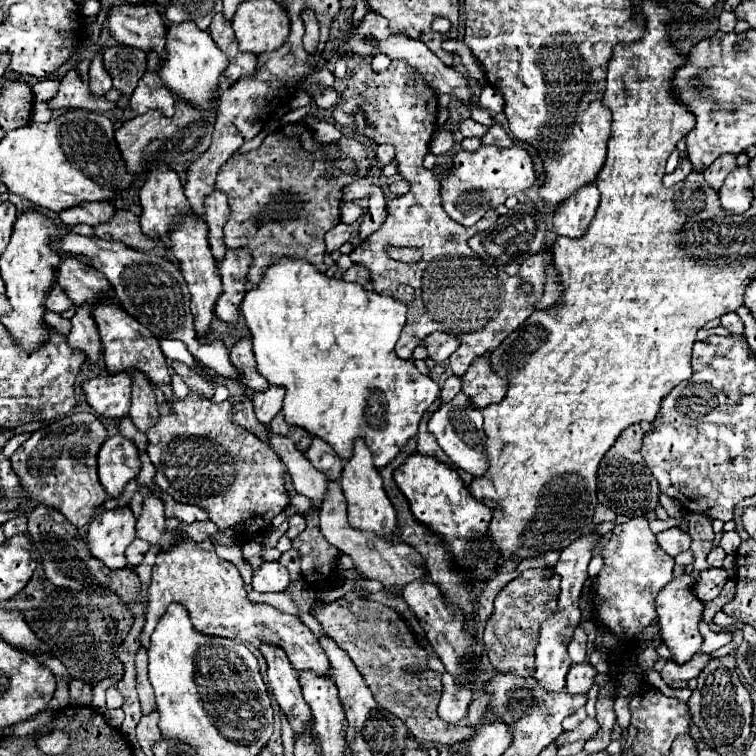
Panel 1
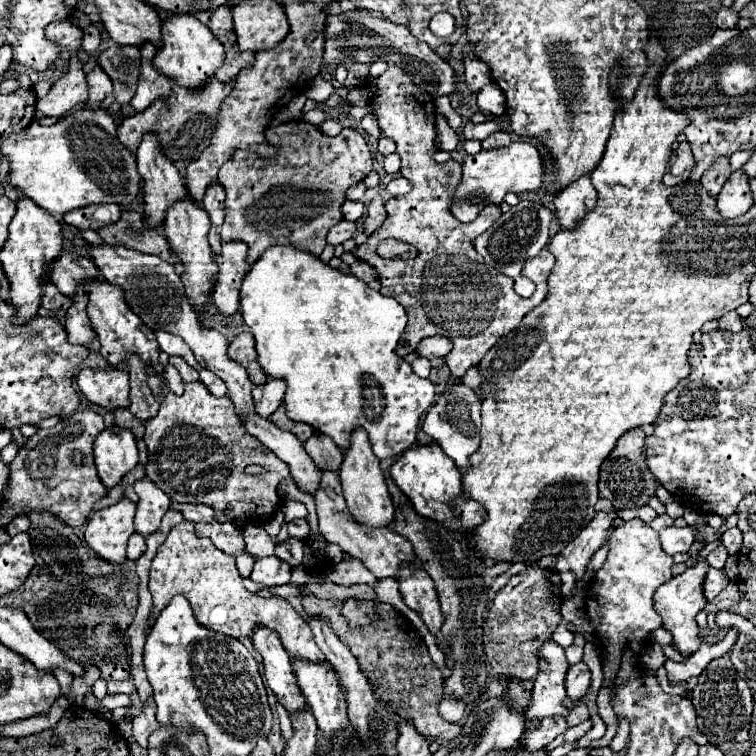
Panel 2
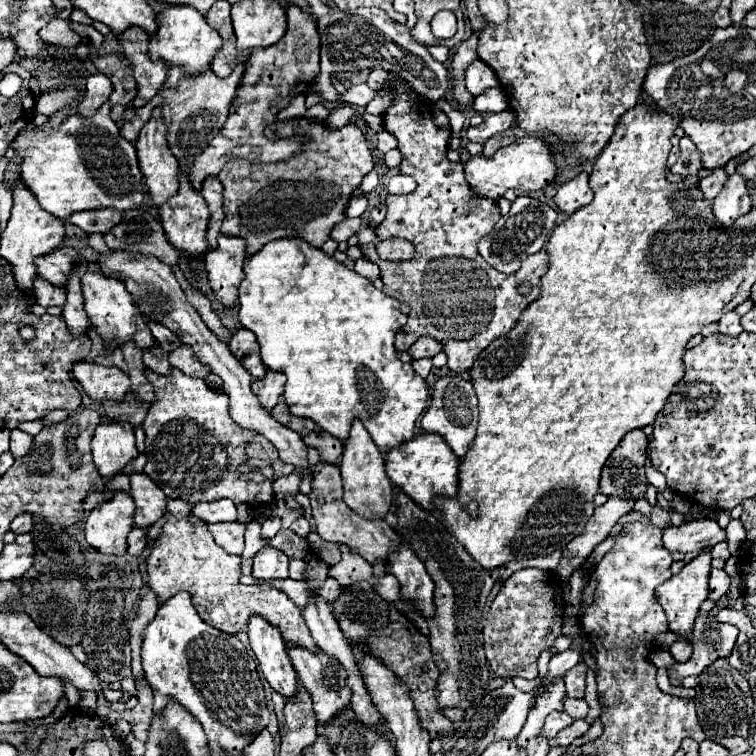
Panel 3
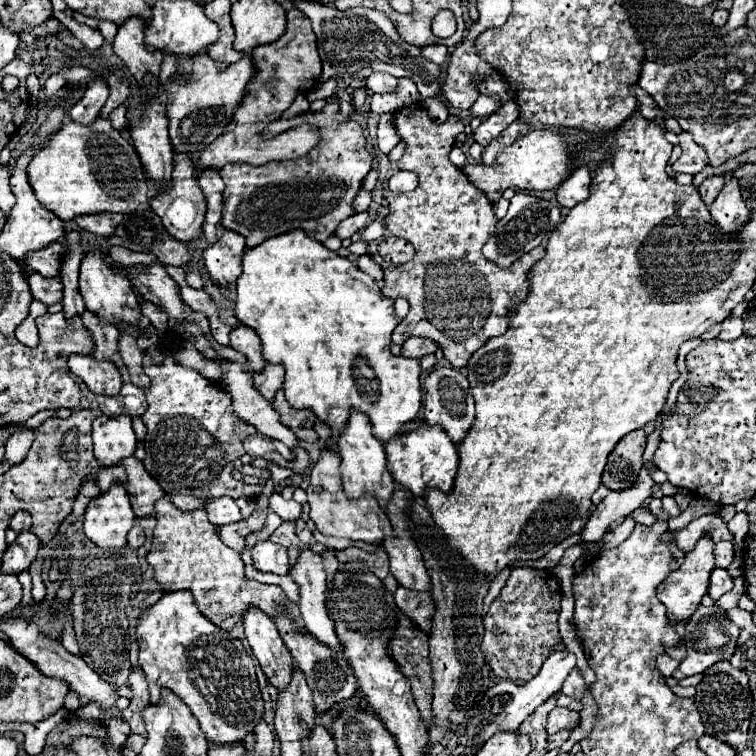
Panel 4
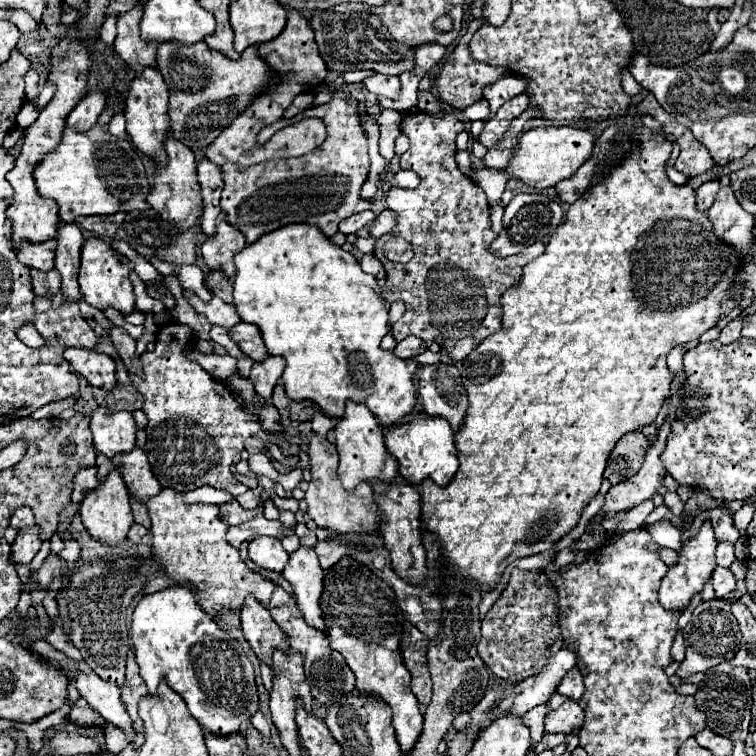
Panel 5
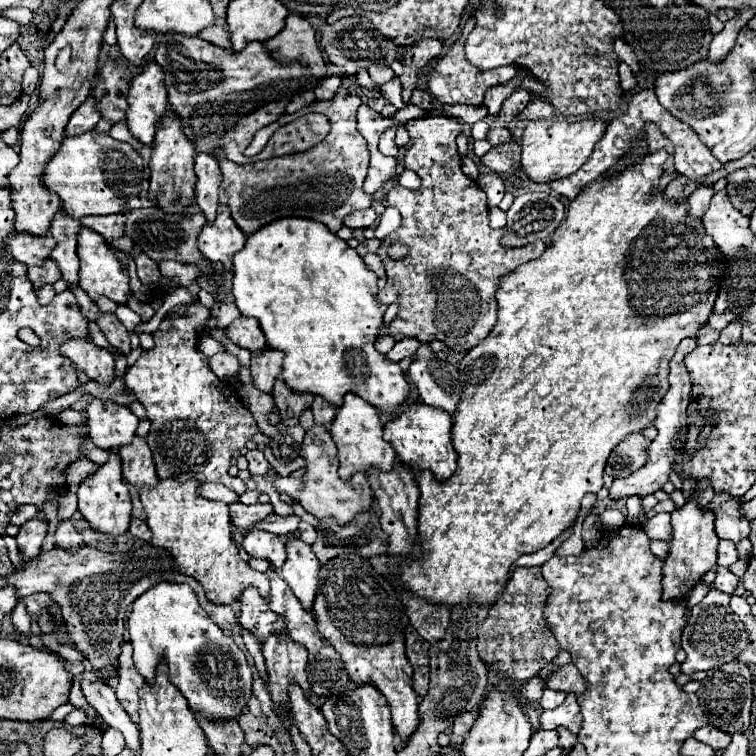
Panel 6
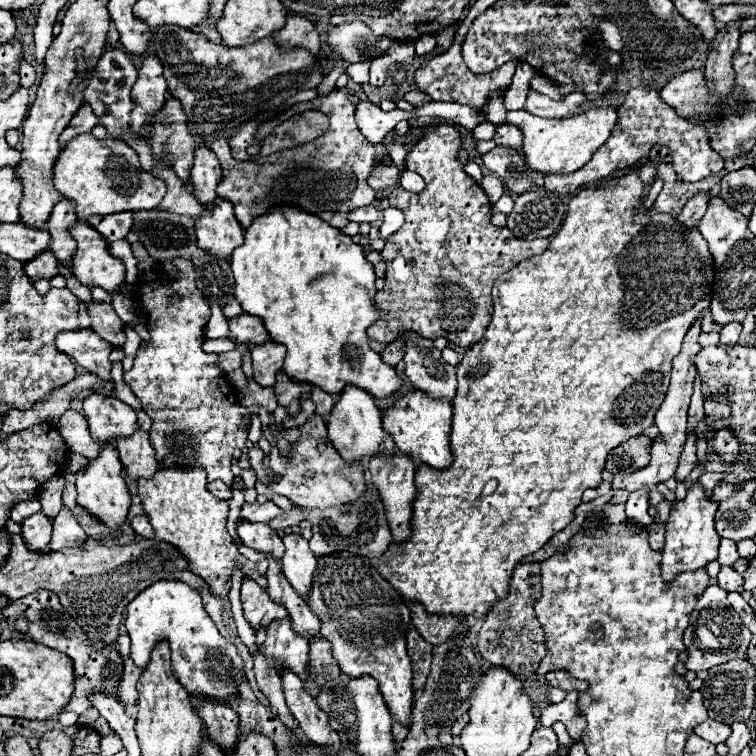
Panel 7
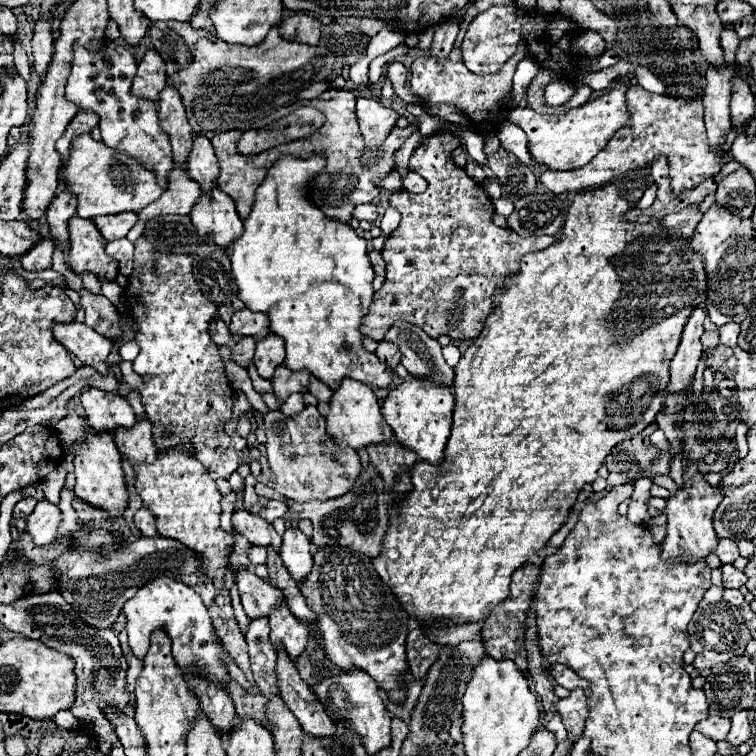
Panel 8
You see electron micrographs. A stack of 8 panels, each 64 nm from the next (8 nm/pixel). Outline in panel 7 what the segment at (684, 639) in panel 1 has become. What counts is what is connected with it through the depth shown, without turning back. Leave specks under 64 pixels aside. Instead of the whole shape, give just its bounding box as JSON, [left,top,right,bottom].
[662,484,720,582]

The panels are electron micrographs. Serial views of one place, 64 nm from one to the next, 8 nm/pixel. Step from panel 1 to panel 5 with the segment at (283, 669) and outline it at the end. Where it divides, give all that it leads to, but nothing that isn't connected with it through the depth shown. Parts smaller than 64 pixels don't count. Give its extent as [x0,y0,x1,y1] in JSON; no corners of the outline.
[240,598,288,666]

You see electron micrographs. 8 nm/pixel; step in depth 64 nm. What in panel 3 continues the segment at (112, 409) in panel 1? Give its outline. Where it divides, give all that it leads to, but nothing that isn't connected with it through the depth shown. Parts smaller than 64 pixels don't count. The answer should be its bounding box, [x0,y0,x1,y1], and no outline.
[72,362,130,402]

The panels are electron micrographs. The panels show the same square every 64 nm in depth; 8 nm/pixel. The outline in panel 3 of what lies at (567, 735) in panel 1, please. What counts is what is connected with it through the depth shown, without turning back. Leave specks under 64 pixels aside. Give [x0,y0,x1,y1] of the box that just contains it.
[552,720,590,746]

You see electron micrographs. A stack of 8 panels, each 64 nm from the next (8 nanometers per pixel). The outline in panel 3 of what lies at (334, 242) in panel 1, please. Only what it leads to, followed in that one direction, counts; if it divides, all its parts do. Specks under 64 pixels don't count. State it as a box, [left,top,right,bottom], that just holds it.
[330,218,362,242]

